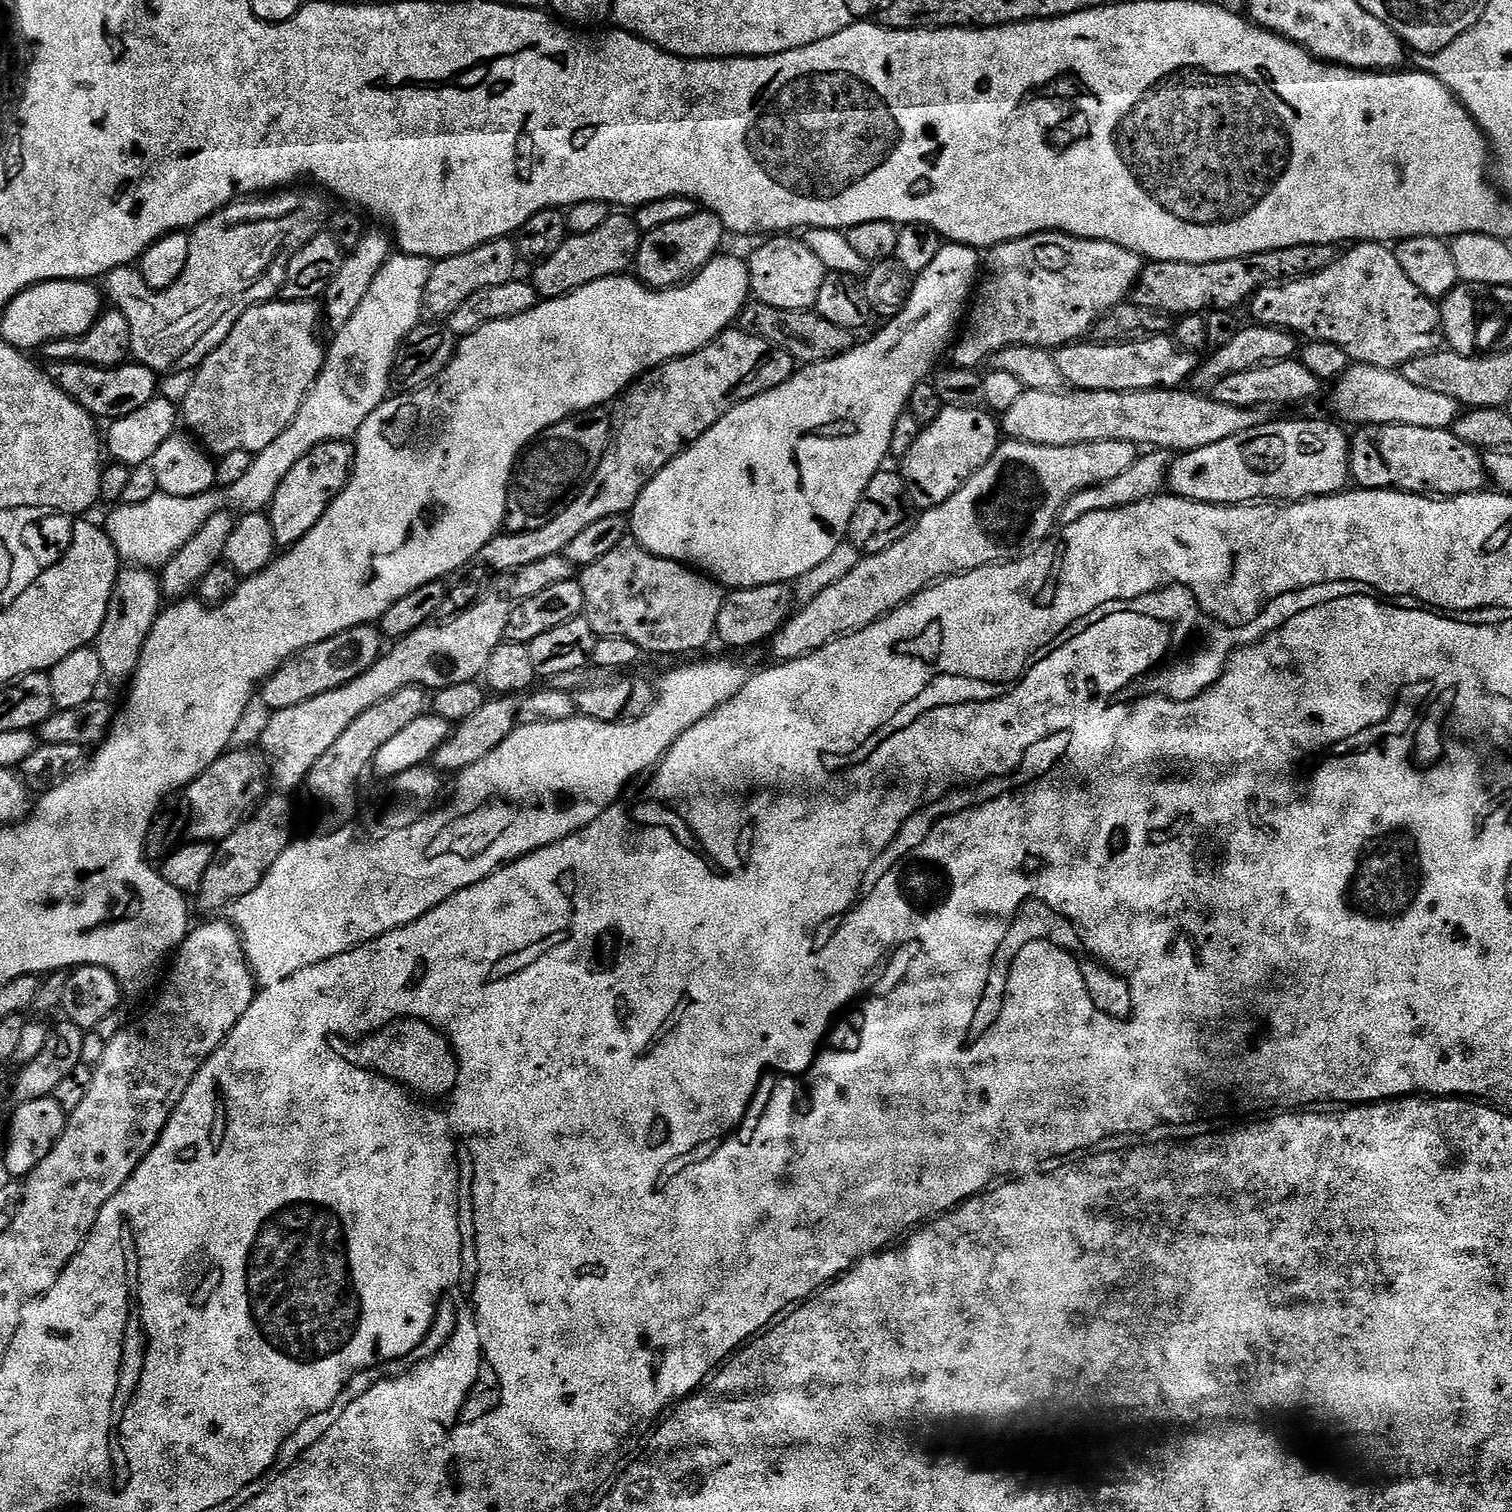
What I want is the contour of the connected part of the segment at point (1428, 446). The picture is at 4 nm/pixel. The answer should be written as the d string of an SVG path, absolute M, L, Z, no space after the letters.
M1365 424L1351 433L1348 471L1361 488L1391 488L1419 496L1461 496L1485 491L1486 473L1481 449L1462 442L1449 429L1426 430L1423 426Z

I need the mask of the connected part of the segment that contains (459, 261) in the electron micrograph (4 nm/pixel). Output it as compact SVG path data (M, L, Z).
M505 238L486 242L466 254L435 261L426 282L426 290L422 294L421 317L428 322L446 322L450 314L454 314L454 310L458 310L466 298L478 294L478 290L486 290L486 286L502 286L517 279L516 260L518 261L516 241Z

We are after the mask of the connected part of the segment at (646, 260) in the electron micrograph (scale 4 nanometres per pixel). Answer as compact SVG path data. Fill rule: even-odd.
M698 210L690 214L690 218L681 218L678 222L670 222L666 226L658 226L658 230L650 230L640 237L638 254L634 265L635 275L641 282L653 290L661 288L678 288L688 283L699 274L721 251L726 229L713 212Z

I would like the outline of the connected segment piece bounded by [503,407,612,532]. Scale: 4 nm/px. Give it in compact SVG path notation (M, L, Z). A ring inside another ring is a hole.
M603 407L568 416L550 426L542 438L524 449L508 486L508 501L503 527L509 532L539 530L546 522L554 522L598 470L598 462L606 454L612 440L612 418Z

